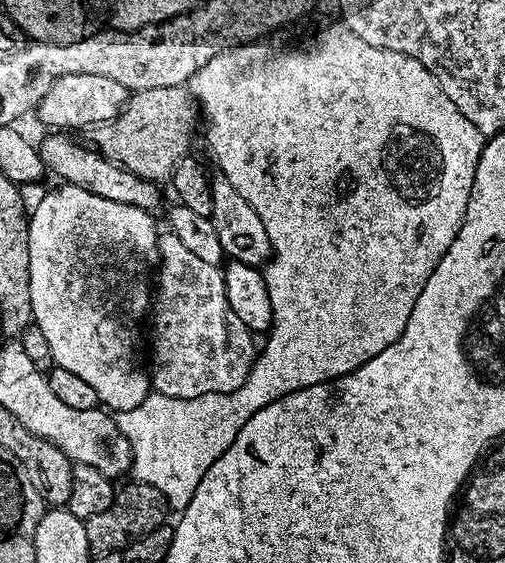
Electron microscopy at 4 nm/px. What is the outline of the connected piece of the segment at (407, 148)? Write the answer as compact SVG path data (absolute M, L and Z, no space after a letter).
M343 24L338 26L327 27L309 48L295 48L293 50L282 50L279 46L270 46L270 41L260 40L257 42L248 42L245 46L234 45L229 50L221 51L213 60L209 60L209 64L205 64L205 68L201 68L195 73L190 80L189 89L191 94L198 102L201 111L202 121L207 121L207 146L211 149L211 154L215 157L215 162L219 165L218 173L222 177L229 180L229 184L233 184L233 188L237 188L237 192L241 192L241 196L245 198L253 206L253 212L257 212L261 218L261 224L265 224L265 232L269 236L269 244L271 245L271 253L273 260L268 261L262 267L261 273L265 282L265 288L269 292L269 301L274 310L273 328L267 330L265 339L267 343L262 343L261 349L256 353L255 365L251 367L249 376L243 381L243 388L235 390L232 394L226 396L208 396L206 398L174 398L169 402L169 396L157 394L154 392L148 393L145 400L141 400L141 404L136 407L131 407L128 410L118 411L117 423L119 430L125 436L125 440L129 442L131 449L131 469L134 481L144 482L153 488L157 488L157 492L161 492L164 503L168 507L171 506L175 512L181 512L189 504L189 500L193 500L193 492L197 488L197 484L201 484L201 480L205 476L205 472L209 472L209 468L216 462L222 454L233 444L233 440L237 436L237 432L245 424L245 420L249 420L249 416L253 416L253 412L257 412L261 408L265 408L265 404L273 404L273 400L277 400L286 394L297 392L307 385L312 386L318 382L331 382L334 378L340 378L346 374L351 374L355 371L355 367L365 364L373 356L377 356L379 350L389 348L389 344L393 344L397 340L397 336L401 336L401 332L405 332L405 324L409 324L409 312L413 312L413 304L417 304L417 296L421 296L421 288L425 288L425 280L429 280L429 276L433 272L433 268L437 268L437 264L441 260L441 256L445 256L445 242L453 244L453 240L457 236L457 232L461 228L464 218L467 217L467 205L471 199L471 189L475 183L475 173L477 172L477 164L481 160L481 152L485 137L481 132L473 126L472 121L465 119L461 112L457 110L456 105L445 96L445 92L438 86L437 80L433 78L429 71L425 69L416 59L410 58L407 55L402 55L401 52L382 50L379 47L371 47L367 43L363 43L358 36L354 35Z

